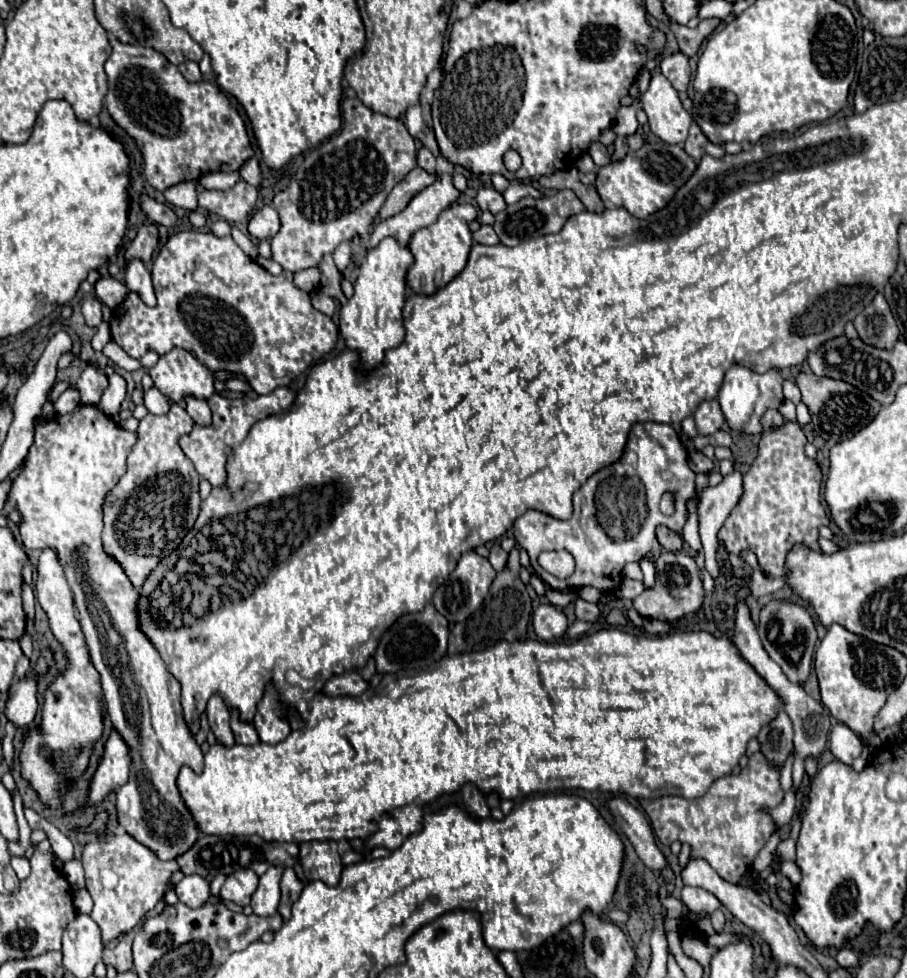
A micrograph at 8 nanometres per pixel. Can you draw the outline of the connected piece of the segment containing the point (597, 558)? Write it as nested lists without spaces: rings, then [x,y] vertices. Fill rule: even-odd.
[[[654,422],[636,424],[632,428],[632,432],[646,432],[644,436],[640,434],[640,436],[632,436],[630,438],[630,450],[632,448],[636,450],[638,466],[628,466],[628,464],[618,464],[616,462],[616,464],[612,464],[608,468],[602,468],[596,474],[592,474],[582,484],[582,488],[574,494],[574,514],[572,514],[570,520],[558,520],[558,518],[552,518],[552,516],[548,516],[544,512],[528,510],[528,512],[524,512],[524,516],[520,516],[514,522],[516,542],[528,552],[534,572],[550,588],[554,588],[554,590],[568,590],[568,588],[594,586],[594,588],[604,590],[604,592],[614,592],[620,586],[620,582],[622,582],[622,568],[624,568],[624,564],[626,562],[636,562],[636,560],[640,560],[642,556],[646,556],[652,550],[652,546],[656,542],[654,528],[658,524],[666,524],[674,532],[682,531],[684,516],[688,516],[686,504],[696,494],[696,484],[694,484],[694,476],[696,474],[688,466],[688,452],[686,448],[682,445],[678,434],[667,424],[654,424]],[[680,486],[686,488],[686,496],[680,492]],[[664,492],[674,492],[676,494],[676,514],[674,516],[664,516],[660,512],[660,508],[658,508],[658,502],[660,502]],[[544,550],[568,550],[574,556],[574,560],[576,560],[574,574],[568,576],[566,580],[560,580],[560,578],[548,574],[536,560],[538,554],[544,552]]]

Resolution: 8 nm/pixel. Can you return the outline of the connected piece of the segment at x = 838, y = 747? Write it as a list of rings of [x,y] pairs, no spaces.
[[[836,724],[830,732],[830,752],[840,762],[852,764],[852,760],[862,752],[862,740],[846,724]]]

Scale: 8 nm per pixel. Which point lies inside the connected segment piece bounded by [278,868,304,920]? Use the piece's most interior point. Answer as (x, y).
(291, 885)

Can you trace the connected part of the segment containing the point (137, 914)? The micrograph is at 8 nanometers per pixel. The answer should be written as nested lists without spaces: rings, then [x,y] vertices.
[[[122,830],[104,840],[86,844],[82,864],[86,870],[86,888],[94,900],[94,910],[90,916],[100,926],[104,944],[122,932],[130,932],[142,920],[142,916],[162,900],[170,876],[178,870],[176,860],[158,860],[152,850]]]

